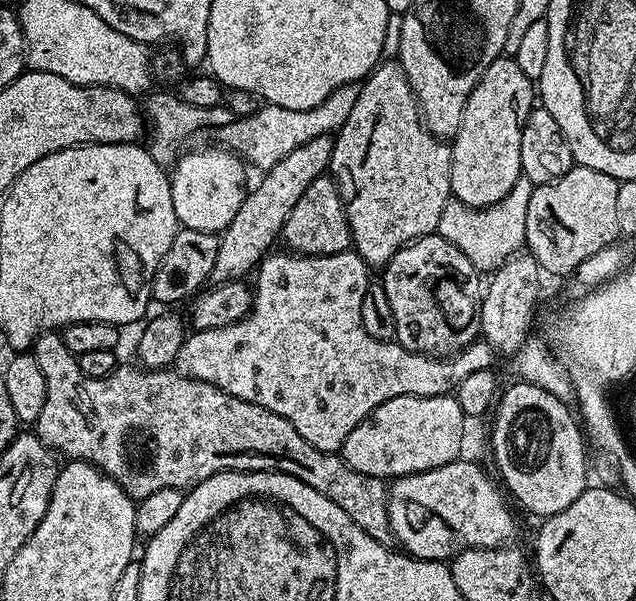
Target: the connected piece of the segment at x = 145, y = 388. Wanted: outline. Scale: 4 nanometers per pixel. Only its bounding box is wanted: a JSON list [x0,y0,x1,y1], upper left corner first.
[31,331,394,545]

